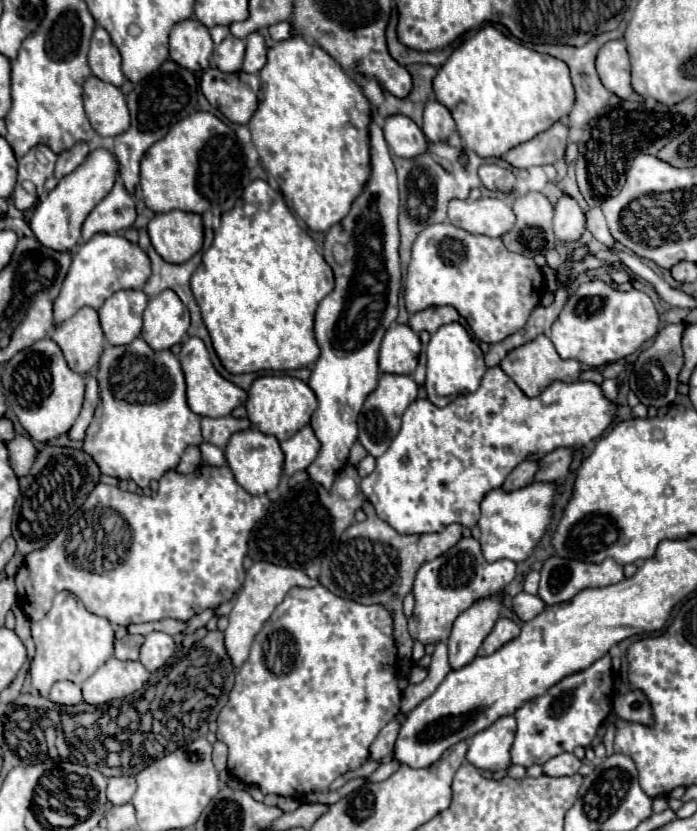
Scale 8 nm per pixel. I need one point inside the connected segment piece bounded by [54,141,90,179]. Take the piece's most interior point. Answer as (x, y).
(68, 161)

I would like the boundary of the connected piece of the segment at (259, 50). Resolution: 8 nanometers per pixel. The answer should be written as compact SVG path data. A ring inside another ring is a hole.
M250 33L246 37L246 55L244 55L244 65L242 69L246 73L258 73L266 63L266 43L260 33Z

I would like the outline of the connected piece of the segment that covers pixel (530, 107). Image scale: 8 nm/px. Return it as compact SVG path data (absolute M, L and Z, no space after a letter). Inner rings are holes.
M492 25L476 31L448 57L432 87L436 101L450 109L464 145L482 159L502 157L508 149L550 129L574 107L568 65L526 49Z

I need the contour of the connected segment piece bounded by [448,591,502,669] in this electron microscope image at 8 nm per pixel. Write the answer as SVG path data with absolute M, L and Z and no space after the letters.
M502 591L482 597L482 601L474 601L470 609L458 615L448 639L448 657L452 669L464 667L476 657L482 641L494 627L494 621L498 621L500 609Z

